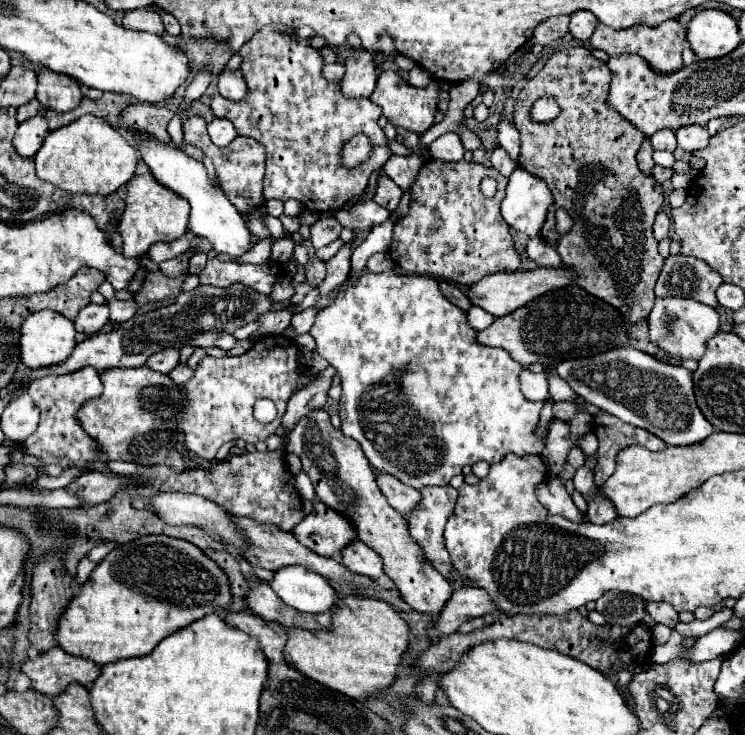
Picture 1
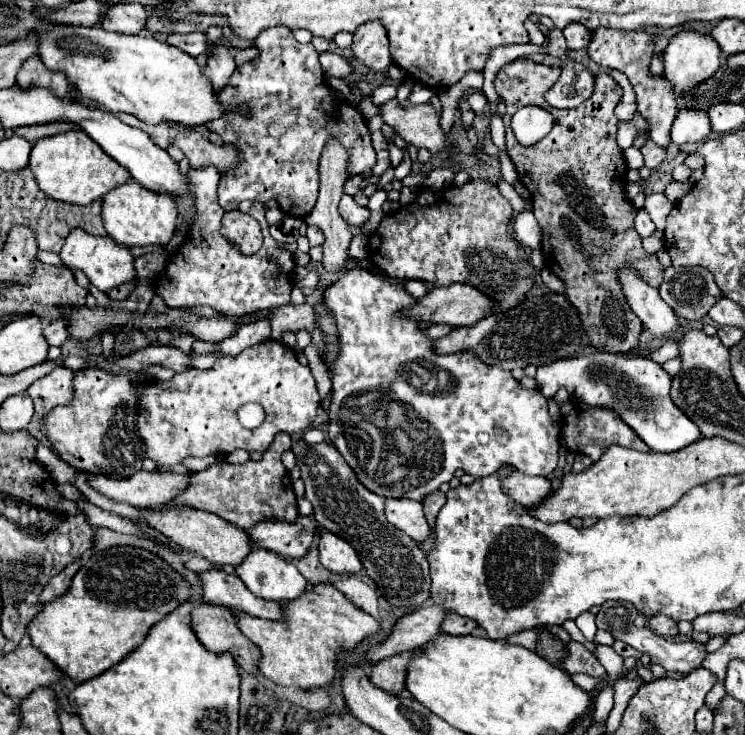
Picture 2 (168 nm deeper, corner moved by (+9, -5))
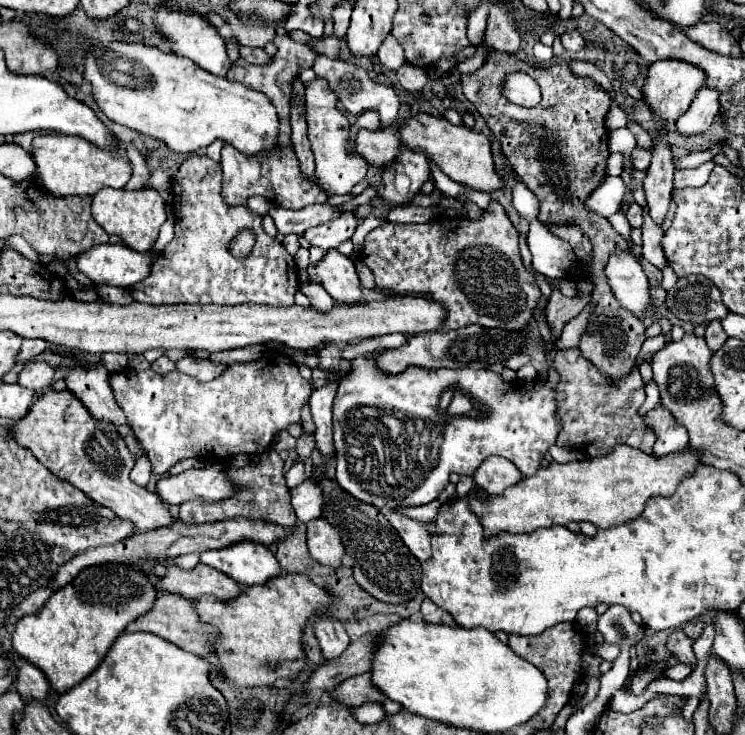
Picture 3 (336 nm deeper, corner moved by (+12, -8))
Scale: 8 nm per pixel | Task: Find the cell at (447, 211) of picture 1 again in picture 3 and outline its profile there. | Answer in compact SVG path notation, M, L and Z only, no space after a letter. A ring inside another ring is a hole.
M492 200L488 210L482 212L478 220L460 218L460 224L450 218L452 228L442 228L442 218L434 218L426 224L394 224L382 222L374 228L362 246L362 262L372 270L378 288L392 294L422 294L450 308L448 320L440 330L456 330L468 324L480 324L484 328L524 328L530 322L536 302L540 298L540 288L532 274L526 272L520 248L518 232L510 222L506 210L500 202Z

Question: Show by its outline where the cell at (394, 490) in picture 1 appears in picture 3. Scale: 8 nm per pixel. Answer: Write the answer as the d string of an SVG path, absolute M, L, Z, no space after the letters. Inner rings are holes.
M392 510L386 514L388 522L396 528L396 532L400 534L400 538L404 540L404 544L410 548L410 552L420 560L428 560L430 556L430 534L426 530L426 526L418 520L408 518L406 514L402 514L400 510Z

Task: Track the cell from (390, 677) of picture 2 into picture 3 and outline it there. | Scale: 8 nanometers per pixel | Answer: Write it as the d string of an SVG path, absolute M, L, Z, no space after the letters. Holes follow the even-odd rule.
M364 672L360 676L352 676L344 680L334 690L334 698L346 706L364 704L364 702L384 702L386 696L372 684L372 674Z

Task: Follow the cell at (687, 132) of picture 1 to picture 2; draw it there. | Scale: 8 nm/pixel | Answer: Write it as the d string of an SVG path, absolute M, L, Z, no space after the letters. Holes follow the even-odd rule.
M681 109L673 121L671 141L675 145L685 145L701 141L711 133L711 121L705 109Z

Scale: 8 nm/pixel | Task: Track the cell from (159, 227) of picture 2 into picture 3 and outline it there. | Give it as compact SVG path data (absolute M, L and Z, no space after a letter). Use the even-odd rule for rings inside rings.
M102 188L92 200L92 216L108 234L114 234L114 236L122 238L122 242L126 246L130 246L132 250L148 252L158 238L160 226L166 222L164 206L166 204L164 204L162 196L152 188L136 190L136 192Z

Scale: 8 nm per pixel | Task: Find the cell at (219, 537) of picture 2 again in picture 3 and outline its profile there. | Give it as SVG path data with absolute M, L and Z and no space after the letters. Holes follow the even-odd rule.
M70 390L44 392L44 396L34 402L28 416L24 416L14 430L12 436L16 436L18 444L30 448L52 474L80 488L94 502L108 506L116 516L130 520L138 532L166 528L176 522L168 506L156 494L136 486L128 478L134 468L134 458L116 426L94 420L88 408L84 408L84 404Z

